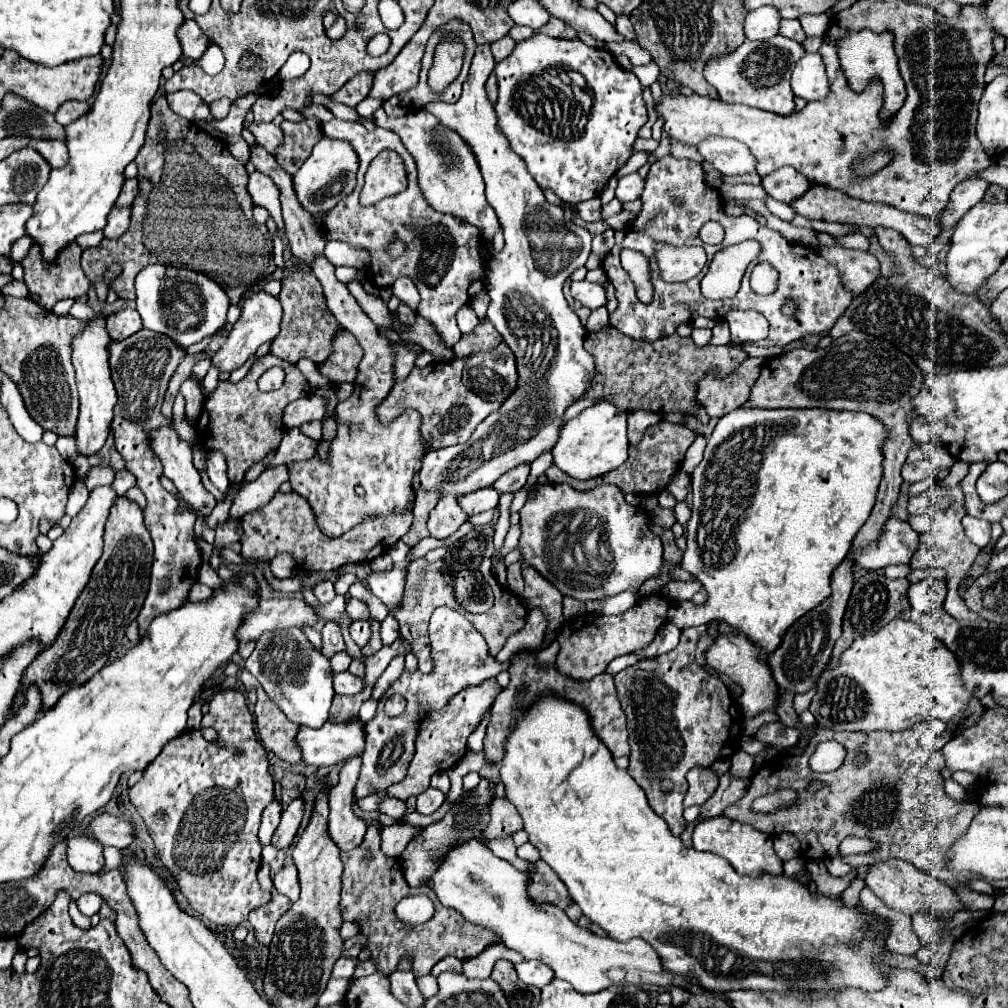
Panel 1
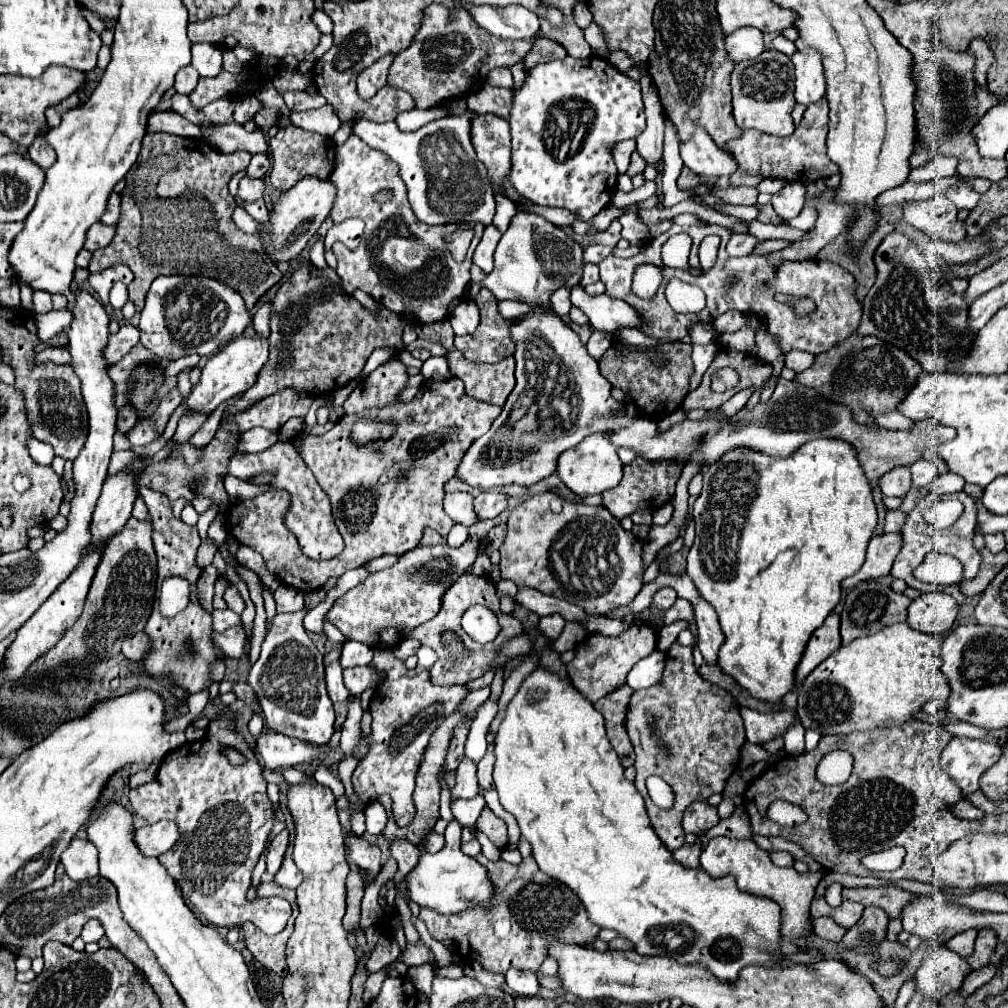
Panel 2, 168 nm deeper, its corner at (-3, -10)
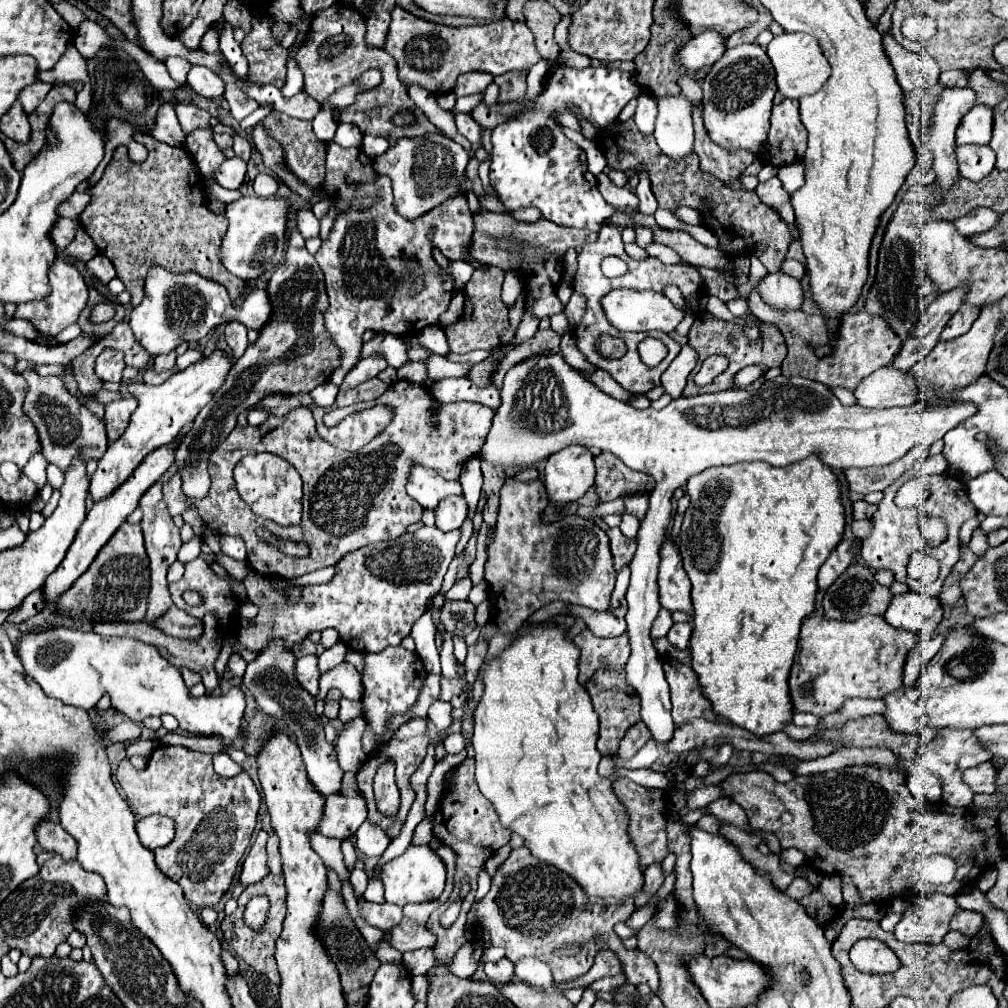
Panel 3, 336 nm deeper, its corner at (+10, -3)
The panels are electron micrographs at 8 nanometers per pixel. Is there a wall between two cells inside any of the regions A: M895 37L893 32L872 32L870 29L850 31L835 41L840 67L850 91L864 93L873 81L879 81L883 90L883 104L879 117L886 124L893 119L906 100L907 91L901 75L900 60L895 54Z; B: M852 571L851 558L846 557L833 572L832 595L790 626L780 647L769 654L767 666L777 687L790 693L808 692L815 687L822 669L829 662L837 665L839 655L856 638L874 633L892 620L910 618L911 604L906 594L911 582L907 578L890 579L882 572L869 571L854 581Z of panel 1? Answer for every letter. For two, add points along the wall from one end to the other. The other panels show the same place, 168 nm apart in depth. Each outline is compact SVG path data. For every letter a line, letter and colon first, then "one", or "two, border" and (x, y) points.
A: one
B: two, border (855, 581), (842, 616), (841, 634), (834, 642), (830, 661)

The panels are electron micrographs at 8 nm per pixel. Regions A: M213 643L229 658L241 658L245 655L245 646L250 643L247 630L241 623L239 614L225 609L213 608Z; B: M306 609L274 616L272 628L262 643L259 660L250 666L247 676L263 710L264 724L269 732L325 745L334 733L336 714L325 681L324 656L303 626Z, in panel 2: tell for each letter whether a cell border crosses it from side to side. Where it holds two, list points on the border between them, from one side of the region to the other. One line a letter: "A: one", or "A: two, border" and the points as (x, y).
A: two, border (241, 624), (233, 625), (221, 632), (214, 631)
B: one

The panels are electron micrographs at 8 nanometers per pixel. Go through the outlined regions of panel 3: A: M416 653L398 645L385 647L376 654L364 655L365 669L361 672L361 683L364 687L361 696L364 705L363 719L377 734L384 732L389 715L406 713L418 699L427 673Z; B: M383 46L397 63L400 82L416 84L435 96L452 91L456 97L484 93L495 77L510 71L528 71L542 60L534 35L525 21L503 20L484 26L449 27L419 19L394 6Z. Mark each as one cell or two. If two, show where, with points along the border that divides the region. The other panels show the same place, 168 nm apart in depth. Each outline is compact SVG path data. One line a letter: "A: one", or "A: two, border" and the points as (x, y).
A: one
B: two, border (494, 77), (488, 72), (480, 70), (464, 72), (455, 80), (452, 90)

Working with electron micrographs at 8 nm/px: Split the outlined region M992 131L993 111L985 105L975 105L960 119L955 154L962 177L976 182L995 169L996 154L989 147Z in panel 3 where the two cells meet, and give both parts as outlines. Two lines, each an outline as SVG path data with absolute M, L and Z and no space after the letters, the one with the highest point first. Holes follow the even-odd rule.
M975 105L960 119L955 132L957 146L989 145L993 131L993 111L985 105Z
M989 145L957 146L955 154L959 173L968 180L980 181L995 169L996 154Z

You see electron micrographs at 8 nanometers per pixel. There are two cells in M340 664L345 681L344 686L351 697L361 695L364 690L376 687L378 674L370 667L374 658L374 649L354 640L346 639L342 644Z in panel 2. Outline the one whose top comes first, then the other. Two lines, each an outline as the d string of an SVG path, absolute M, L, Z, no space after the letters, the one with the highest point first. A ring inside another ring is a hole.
M346 639L346 642L342 645L340 658L342 669L371 665L371 661L373 661L374 658L374 649L370 649L370 647L363 644L363 642L349 639Z
M358 666L342 669L342 675L345 681L344 686L349 690L351 697L361 695L364 690L370 687L376 687L378 674L370 666Z

